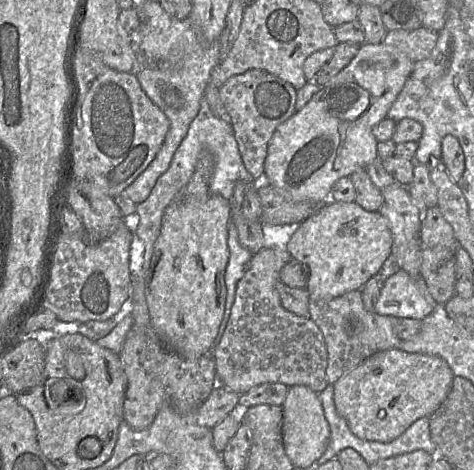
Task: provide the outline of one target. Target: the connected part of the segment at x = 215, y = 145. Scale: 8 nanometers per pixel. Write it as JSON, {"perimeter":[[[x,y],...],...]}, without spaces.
{"perimeter":[[[203,100],[197,115],[189,125],[186,136],[177,148],[169,168],[158,178],[148,198],[137,205],[136,213],[139,215],[139,224],[136,234],[139,240],[145,244],[143,263],[145,285],[148,269],[151,266],[151,258],[154,255],[154,245],[160,234],[164,212],[168,206],[182,197],[195,171],[199,154],[202,151],[209,151],[215,159],[215,169],[209,182],[211,193],[220,195],[228,200],[233,195],[234,188],[238,182],[252,182],[255,183],[256,188],[270,185],[265,173],[259,180],[256,180],[247,171],[239,153],[231,124],[216,117],[208,103]]]}

